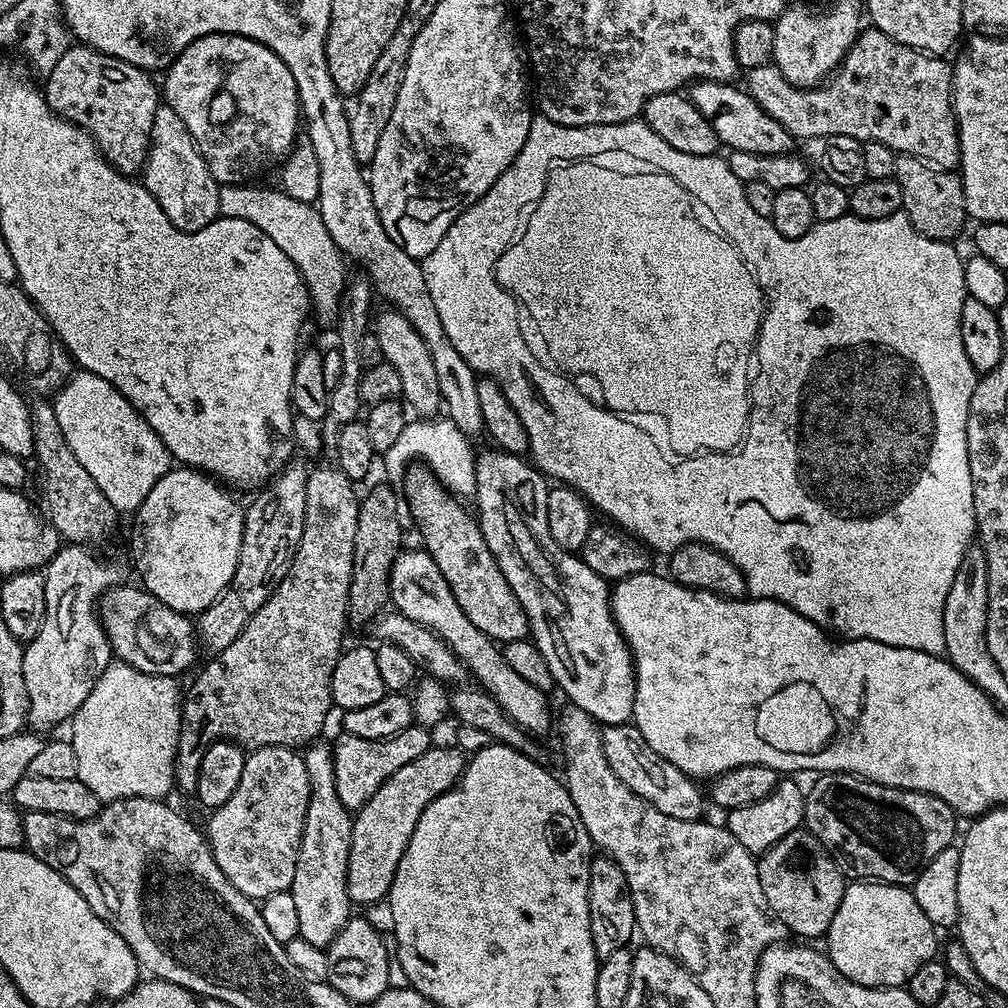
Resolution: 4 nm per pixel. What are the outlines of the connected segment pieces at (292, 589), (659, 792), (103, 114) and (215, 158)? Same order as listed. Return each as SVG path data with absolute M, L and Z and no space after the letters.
M335 463L320 464L316 469L313 467L309 471L308 481L306 482L306 518L302 530L302 542L294 554L286 578L282 578L282 582L274 590L274 594L270 594L270 598L264 603L262 610L258 610L258 614L254 614L248 619L248 625L244 627L242 634L238 634L238 638L234 638L234 642L230 642L230 646L226 646L226 650L215 653L209 659L212 661L197 674L196 681L188 688L188 693L185 696L183 693L180 709L180 741L176 743L176 771L174 773L174 784L177 789L181 788L188 794L195 793L198 766L202 762L202 754L206 754L209 746L219 740L228 740L231 744L239 744L245 750L265 748L266 746L282 746L283 748L300 750L321 739L320 731L323 730L324 723L328 720L328 711L333 711L334 708L332 675L340 653L345 647L344 628L346 629L348 624L348 595L350 594L352 567L354 566L354 530L358 530L361 501L358 492L356 496L356 492L352 488L355 488L354 482L350 478L346 478L344 471Z
M631 723L607 725L600 733L600 740L604 744L604 753L610 762L610 770L614 770L614 774L618 774L618 778L622 778L622 782L626 782L626 786L630 786L630 790L634 790L634 794L638 794L638 798L650 802L650 806L662 810L662 814L670 814L670 818L699 820L705 815L704 800L706 804L706 796L705 793L704 796L700 793L701 785L693 777L678 770L678 766L666 762L666 758L662 758L657 752L650 750L646 738L642 738L640 731Z
M69 46L66 54L58 58L58 66L54 66L54 70L50 70L50 74L43 81L42 91L50 110L62 119L83 128L100 149L101 156L112 167L125 174L136 174L143 169L144 159L148 156L148 141L152 138L152 127L158 107L158 84L148 76L151 75L145 69L95 52L93 48Z
M230 32L203 36L190 42L190 46L186 46L186 50L168 65L163 76L163 103L182 118L217 184L223 186L247 181L247 176L270 167L279 156L279 160L287 157L297 143L296 128L298 132L302 117L296 79L290 74L286 62L264 44Z

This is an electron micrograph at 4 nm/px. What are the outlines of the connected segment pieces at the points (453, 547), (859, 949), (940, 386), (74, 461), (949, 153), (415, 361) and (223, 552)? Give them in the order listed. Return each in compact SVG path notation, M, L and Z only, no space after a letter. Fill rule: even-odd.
M416 464L407 469L404 475L402 494L411 516L416 520L424 538L423 547L434 558L435 564L441 570L443 577L454 594L455 601L462 607L462 614L466 614L474 624L489 639L501 645L515 640L523 640L529 635L528 616L522 610L514 590L510 590L510 582L506 582L506 574L498 570L498 562L494 554L490 554L490 546L486 546L486 538L482 534L477 517L472 516L461 505L459 499L442 485L438 477L423 464Z
M852 882L845 887L838 914L834 914L834 922L830 922L828 927L826 955L846 979L856 984L867 988L899 988L907 985L910 974L914 974L918 966L937 959L936 935L936 925L930 922L930 918L926 918L926 914L922 914L922 906L918 906L911 887L879 882Z
M536 114L530 122L530 134L526 134L526 142L518 158L514 158L498 182L494 182L494 186L490 186L490 190L469 206L456 219L454 226L450 226L450 230L446 230L442 242L438 242L431 254L424 257L422 267L426 287L430 289L430 298L434 298L438 318L442 318L446 338L454 342L454 350L466 358L477 374L488 376L502 386L502 394L510 398L510 406L518 410L518 418L522 418L526 434L530 434L528 452L531 463L545 477L576 489L600 514L604 513L604 504L624 504L624 508L644 508L644 512L648 512L648 504L652 504L652 512L656 512L656 516L640 516L640 520L656 520L656 524L636 524L634 529L635 535L649 549L670 554L688 544L688 536L668 536L668 532L676 532L676 528L680 528L680 532L692 532L692 536L696 536L696 544L705 544L726 554L734 566L742 570L749 597L777 600L818 627L833 633L840 632L836 634L844 638L877 640L886 646L922 650L931 656L940 656L946 646L946 638L942 634L946 594L950 594L954 574L958 574L958 566L962 566L962 558L977 535L966 422L978 374L974 366L970 366L970 358L966 358L966 346L962 346L965 261L952 247L949 241L926 238L914 230L903 214L877 220L863 220L849 214L834 218L834 222L817 222L802 238L782 238L782 234L774 230L771 219L756 213L750 202L746 202L744 183L734 178L723 155L682 154L682 150L674 150L670 142L662 142L652 127L640 118L621 124L567 128ZM604 149L613 149L612 156L596 156L592 164L568 168L568 172L552 176L552 184L546 184L548 171L552 168L550 162L556 157L580 156ZM545 188L548 200L540 200ZM531 204L536 209L524 233L512 244L520 228L520 219ZM515 299L536 323L549 358L564 372L596 380L609 409L595 404L578 385L571 384L566 377L540 364L520 329L520 312L516 309ZM618 410L648 410L651 416L664 414L668 418L666 424L672 428L672 442L680 452L716 447L726 448L724 452L730 456L689 462L675 472L670 462L662 459L653 435L635 421L616 415ZM744 428L746 446L751 448L751 452L745 450L742 453L738 446L742 444L740 440L744 438ZM749 458L752 465L746 472L743 464ZM648 476L656 476L656 484L652 484ZM640 496L644 496L644 502L636 504Z
M44 398L37 399L35 402L37 404L31 405L31 413L36 448L34 462L40 467L39 507L47 521L56 528L57 534L67 543L96 546L92 544L98 543L103 536L108 536L115 530L118 514L114 510L114 506L110 506L106 494L102 494L102 490L98 490L98 482L94 482L94 478L90 478L90 474L86 474L86 470L82 470L82 462L78 462L78 458L74 458L74 454L62 434L62 426L58 426L58 414L55 407Z
M871 26L865 27L857 36L852 49L844 55L844 61L840 67L828 77L822 84L816 85L815 88L799 88L790 82L786 82L786 78L782 78L782 74L777 70L776 65L769 62L758 66L757 68L747 69L748 84L746 83L746 91L752 95L754 102L758 102L758 106L762 106L762 110L766 110L766 114L770 114L770 118L774 118L783 126L794 138L800 136L804 140L812 140L815 136L819 138L827 138L830 136L849 136L858 141L873 140L874 142L882 142L886 146L890 146L893 152L906 156L917 156L937 168L952 170L960 163L960 132L956 129L956 116L952 113L952 69L953 65L948 64L943 55L933 54L930 52L919 52L916 48L906 46L902 42L894 42L894 38L890 38L886 34L882 34L878 29Z
M387 310L374 320L374 331L378 338L378 346L382 346L383 361L394 366L401 379L402 400L405 405L416 411L420 418L432 418L441 411L444 399L438 390L438 373L434 371L434 362L430 358L430 350L426 350L426 342L422 342L422 334L406 322L399 310Z
M183 466L177 469L169 469L169 472L154 484L154 489L150 490L135 513L134 520L137 520L138 524L132 534L132 550L144 590L175 612L192 616L209 608L232 581L244 533L245 509L227 487L207 473Z

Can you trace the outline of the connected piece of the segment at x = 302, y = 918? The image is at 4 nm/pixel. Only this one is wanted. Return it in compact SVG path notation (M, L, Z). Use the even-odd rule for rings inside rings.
M316 742L303 749L306 774L310 778L310 798L306 806L304 833L296 855L294 882L290 893L298 914L299 937L318 949L327 949L350 918L348 899L348 859L350 858L353 813L338 799L334 790L332 744Z

